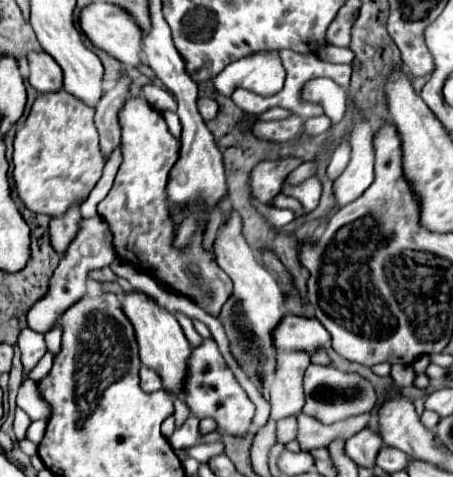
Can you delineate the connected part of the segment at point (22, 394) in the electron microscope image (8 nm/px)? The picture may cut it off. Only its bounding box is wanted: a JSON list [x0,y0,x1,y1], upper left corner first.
[16,379,52,421]

